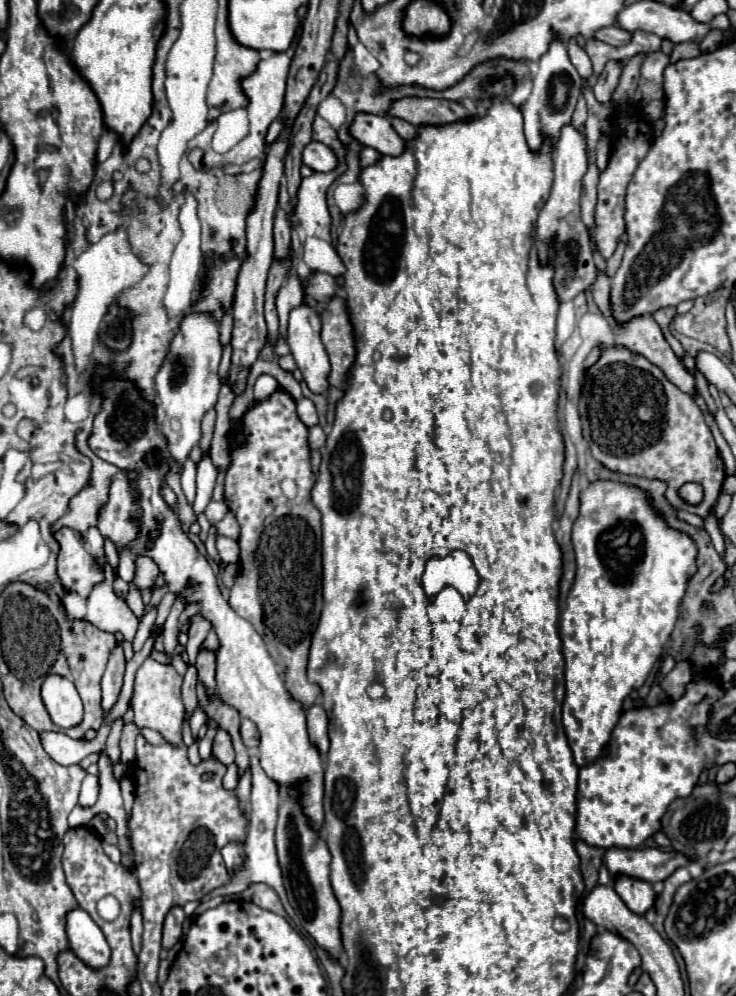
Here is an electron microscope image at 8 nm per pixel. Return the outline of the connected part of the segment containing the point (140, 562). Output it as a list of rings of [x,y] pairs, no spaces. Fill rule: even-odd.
[[[138,555],[138,557],[134,559],[134,563],[136,563],[136,575],[134,575],[134,579],[132,579],[134,587],[136,587],[140,593],[142,593],[144,589],[154,589],[154,587],[156,587],[156,579],[158,579],[158,575],[160,575],[160,569],[158,569],[158,565],[154,563],[154,559],[148,557],[148,555]]]

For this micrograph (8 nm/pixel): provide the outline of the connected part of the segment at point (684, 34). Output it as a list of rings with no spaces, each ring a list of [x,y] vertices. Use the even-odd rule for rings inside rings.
[[[636,1],[616,15],[616,27],[624,31],[650,31],[674,43],[702,41],[708,33],[706,23],[694,21],[686,11],[656,1]]]

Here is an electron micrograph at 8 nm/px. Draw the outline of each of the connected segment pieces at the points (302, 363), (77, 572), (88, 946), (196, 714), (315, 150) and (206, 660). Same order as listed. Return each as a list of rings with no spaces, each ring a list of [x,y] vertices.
[[[304,303],[290,313],[286,343],[304,375],[308,389],[312,393],[326,395],[330,389],[330,361],[320,341],[320,315],[314,305]]]
[[[64,527],[56,533],[56,539],[60,543],[58,577],[62,585],[68,591],[86,597],[92,587],[104,579],[104,573],[92,563],[92,557],[84,547],[84,539],[78,533]]]
[[[74,909],[68,913],[66,933],[74,955],[90,969],[102,969],[110,963],[110,947],[100,927],[84,909]]]
[[[196,705],[196,709],[190,715],[190,727],[192,727],[192,735],[198,737],[198,729],[206,723],[206,713],[202,709],[202,705]]]
[[[310,141],[306,145],[302,161],[304,161],[304,165],[312,167],[314,171],[332,171],[338,165],[334,151],[330,147],[326,147],[324,143],[318,143],[318,141]]]
[[[200,649],[198,651],[198,659],[196,659],[196,669],[198,669],[198,679],[210,689],[210,693],[214,693],[214,687],[216,687],[216,681],[214,681],[216,651]]]

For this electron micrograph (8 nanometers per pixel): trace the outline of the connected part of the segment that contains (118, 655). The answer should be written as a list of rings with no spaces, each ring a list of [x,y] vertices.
[[[116,643],[116,647],[110,651],[108,665],[102,677],[102,711],[104,717],[108,711],[114,707],[118,701],[120,689],[122,689],[122,677],[124,677],[124,653],[122,653],[122,643]]]

